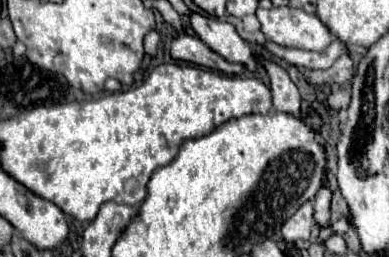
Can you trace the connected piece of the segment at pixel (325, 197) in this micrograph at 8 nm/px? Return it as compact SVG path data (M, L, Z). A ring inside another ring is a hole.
M324 174L324 182L322 182L322 186L314 198L314 222L320 228L330 226L330 202L332 202L332 190L328 188L326 174Z

